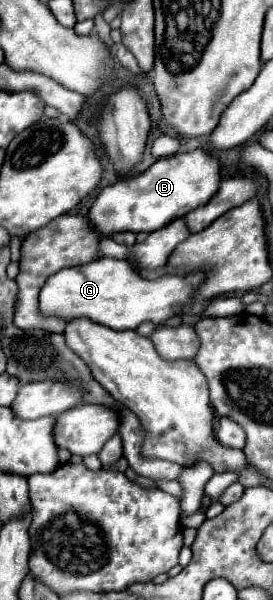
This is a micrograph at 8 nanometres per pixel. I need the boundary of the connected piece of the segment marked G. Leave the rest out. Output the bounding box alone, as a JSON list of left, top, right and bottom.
[39,258,205,330]

